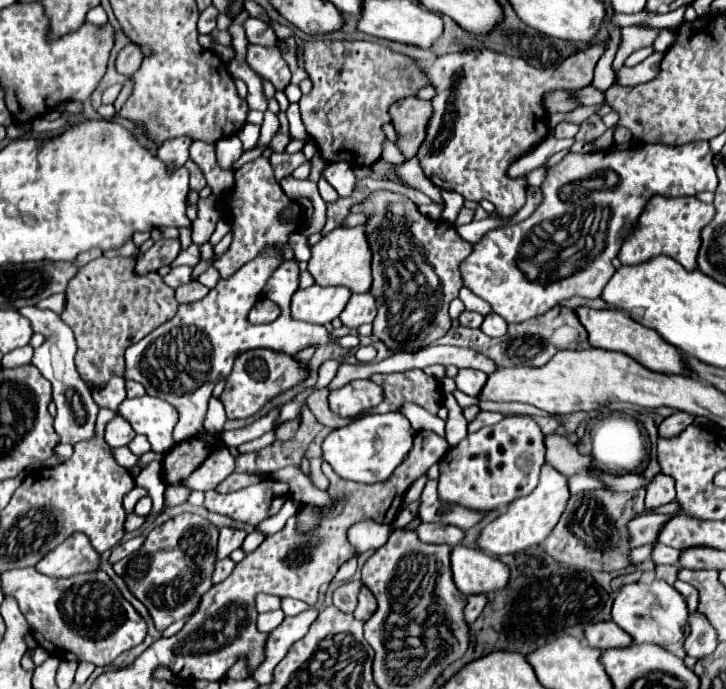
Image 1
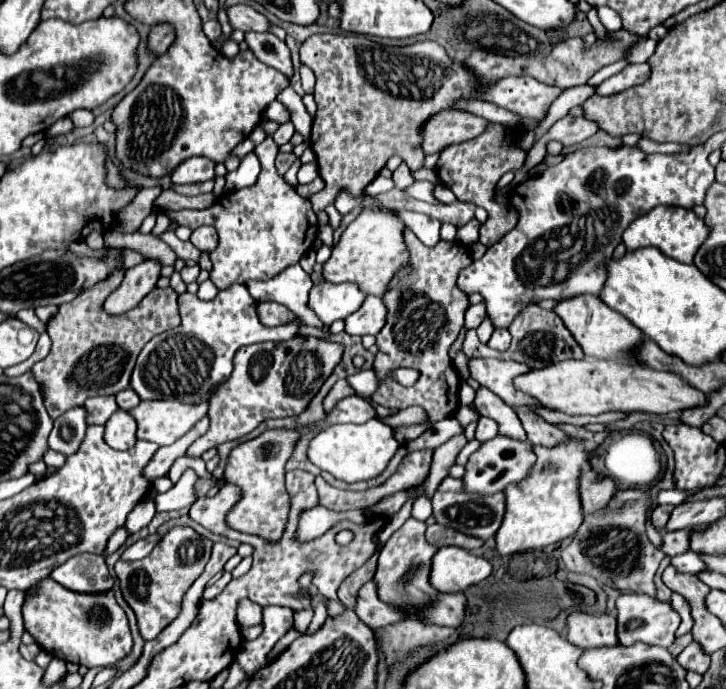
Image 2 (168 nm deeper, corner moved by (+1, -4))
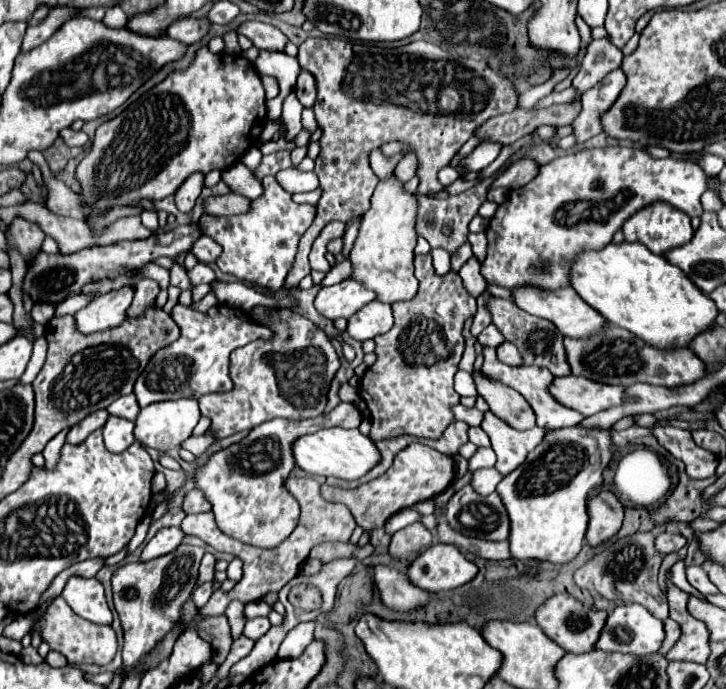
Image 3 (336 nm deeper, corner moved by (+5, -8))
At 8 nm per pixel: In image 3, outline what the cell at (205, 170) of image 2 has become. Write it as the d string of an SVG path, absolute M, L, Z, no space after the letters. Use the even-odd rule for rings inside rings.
M191 175L191 179L187 179L187 183L183 183L183 187L179 187L179 191L175 193L177 209L181 213L189 213L195 207L201 189L203 189L203 175Z

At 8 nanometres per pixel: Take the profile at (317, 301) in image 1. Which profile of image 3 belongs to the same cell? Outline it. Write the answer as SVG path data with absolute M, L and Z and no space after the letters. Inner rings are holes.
M347 279L331 287L321 287L315 299L315 307L331 321L339 317L349 319L353 313L357 313L367 303L371 303L375 297L377 297L375 291L367 289L361 281Z

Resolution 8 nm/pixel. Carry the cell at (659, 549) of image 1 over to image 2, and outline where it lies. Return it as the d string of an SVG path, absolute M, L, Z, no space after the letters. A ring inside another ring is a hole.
M685 551L685 553L679 553L675 557L671 557L671 565L677 569L677 571L683 571L683 573L699 573L707 567L703 567L703 561L693 553L693 551Z

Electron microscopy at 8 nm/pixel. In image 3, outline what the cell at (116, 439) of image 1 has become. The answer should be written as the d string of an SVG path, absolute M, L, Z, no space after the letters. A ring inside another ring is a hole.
M109 417L107 423L103 425L103 439L109 451L121 453L125 451L133 441L133 421L123 419L123 417Z

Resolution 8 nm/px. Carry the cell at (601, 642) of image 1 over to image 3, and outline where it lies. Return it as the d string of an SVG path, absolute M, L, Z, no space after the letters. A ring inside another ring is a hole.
M557 593L551 599L547 599L543 605L535 611L535 621L543 629L543 633L553 639L559 647L563 647L567 653L587 653L593 649L595 639L599 637L599 631L603 629L603 623L607 619L607 611L593 611L591 607L585 607L581 601L577 601L571 593Z

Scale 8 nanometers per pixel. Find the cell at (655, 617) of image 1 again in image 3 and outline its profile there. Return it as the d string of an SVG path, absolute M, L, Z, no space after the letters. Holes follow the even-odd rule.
M629 603L629 605L617 605L607 621L605 627L595 643L597 649L609 651L609 653L631 653L631 655L651 655L655 653L661 643L663 643L665 631L663 631L663 621L655 619L643 605Z

